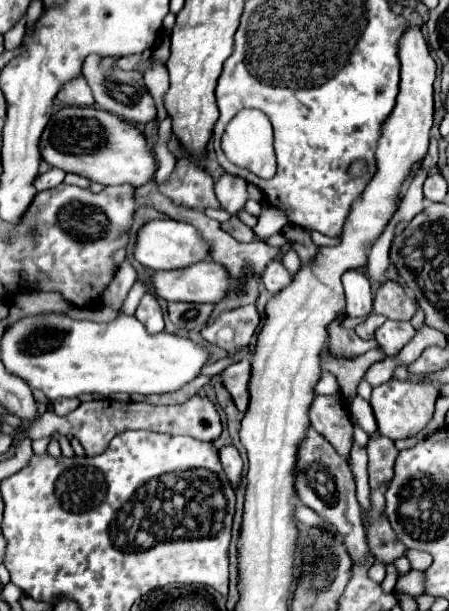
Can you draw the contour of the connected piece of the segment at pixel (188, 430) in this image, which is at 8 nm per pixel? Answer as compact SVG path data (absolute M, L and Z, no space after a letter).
M193 396L193 400L187 400L185 404L177 406L151 406L151 404L139 404L139 402L117 402L117 400L91 400L81 402L77 410L71 414L59 418L55 412L45 412L43 418L33 422L25 436L31 440L37 438L49 438L55 434L55 430L63 436L73 436L81 442L85 448L85 454L97 456L101 454L113 436L125 432L125 430L153 430L153 432L165 432L165 434L183 434L193 436L203 442L213 442L221 434L221 418L213 406L213 402L205 396Z

